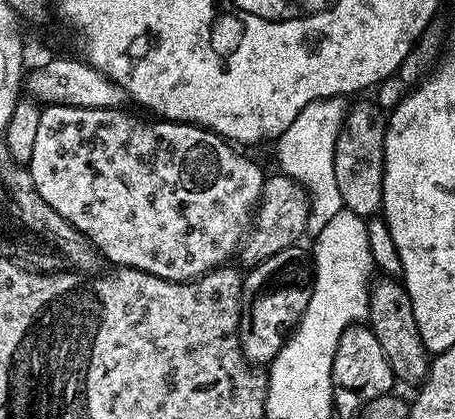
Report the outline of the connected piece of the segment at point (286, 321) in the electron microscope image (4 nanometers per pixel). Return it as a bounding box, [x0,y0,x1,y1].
[240,246,310,364]

